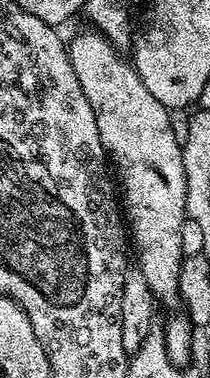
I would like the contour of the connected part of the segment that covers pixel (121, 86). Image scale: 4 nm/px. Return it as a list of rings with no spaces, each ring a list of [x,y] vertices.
[[[80,33],[73,41],[67,42],[66,48],[74,67],[74,75],[78,75],[82,95],[86,95],[86,99],[90,99],[90,107],[94,107],[94,119],[98,119],[98,135],[102,139],[102,147],[108,154],[111,168],[122,190],[122,213],[130,230],[130,245],[135,256],[136,253],[140,256],[138,272],[161,306],[175,306],[180,300],[180,264],[185,259],[182,251],[182,223],[187,211],[187,185],[186,173],[183,171],[183,151],[174,139],[170,111],[165,105],[158,103],[158,99],[154,99],[150,91],[146,91],[146,83],[142,83],[137,75],[136,66],[125,58],[124,62],[120,58],[123,56],[101,33]]]

